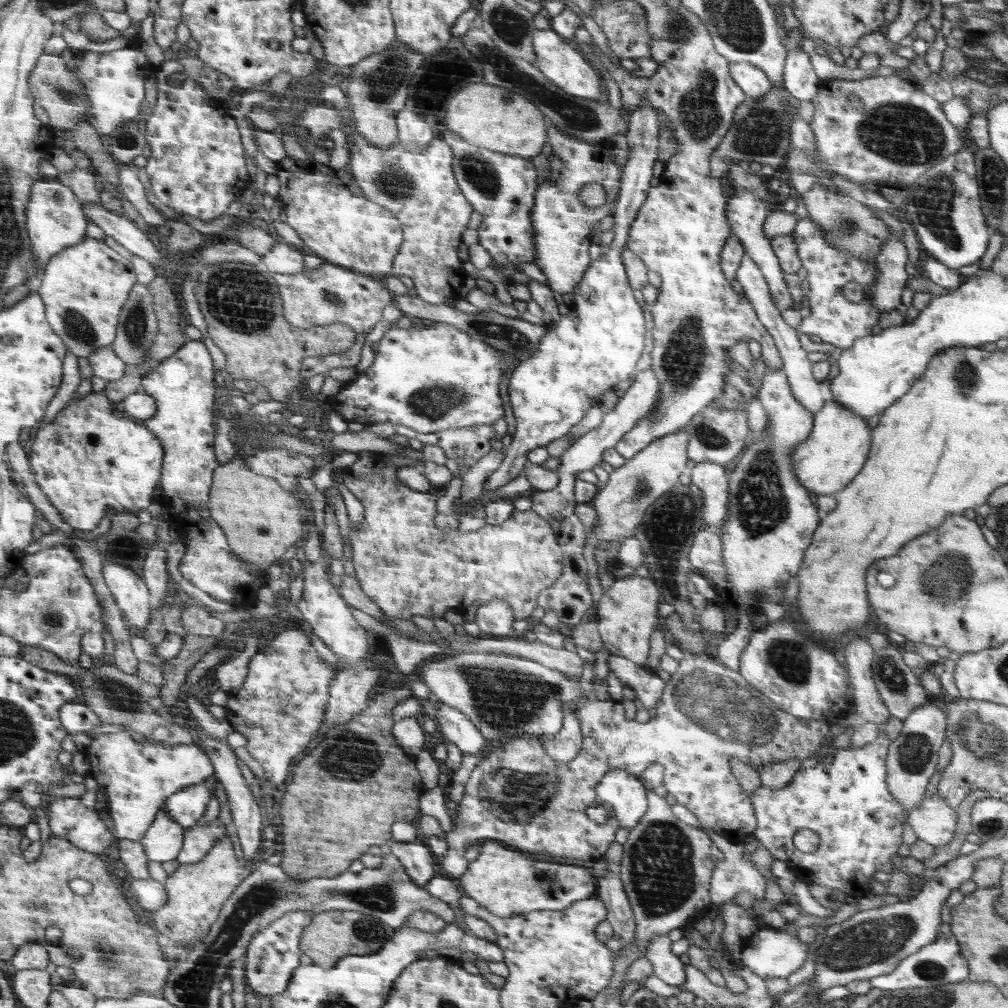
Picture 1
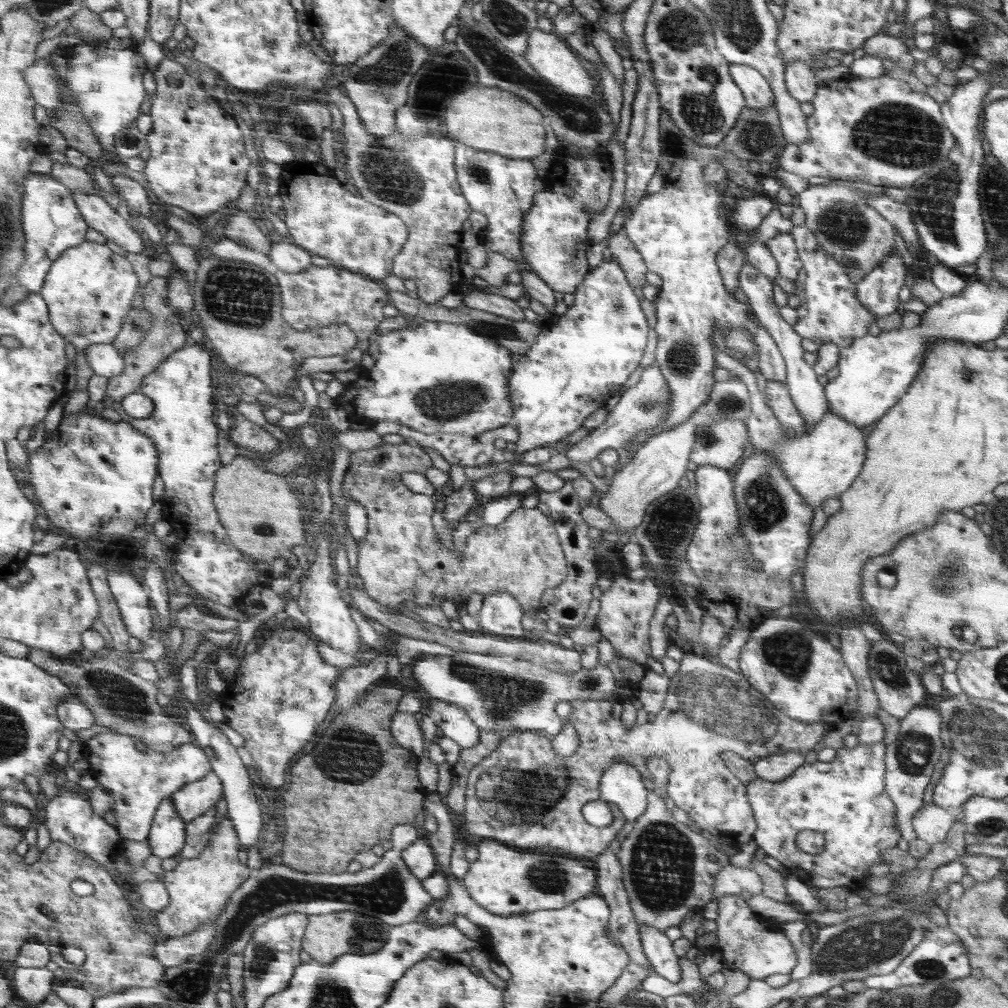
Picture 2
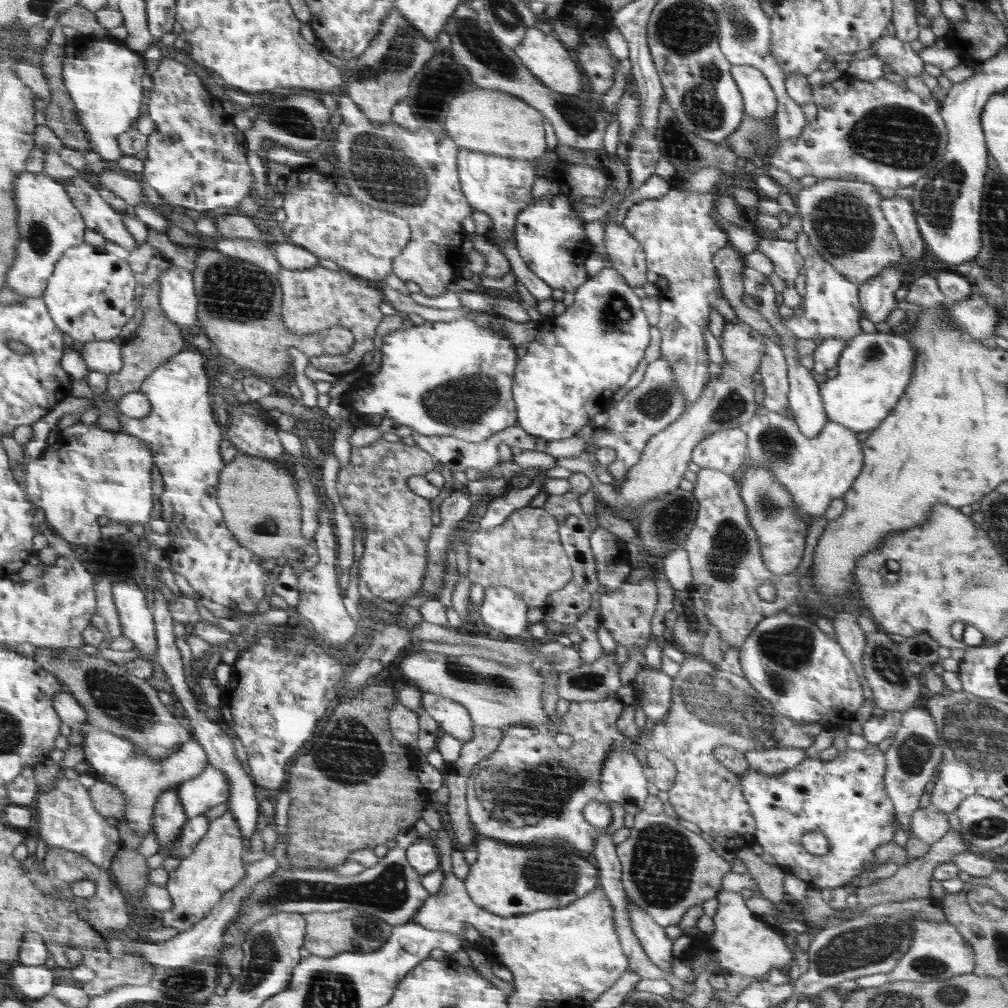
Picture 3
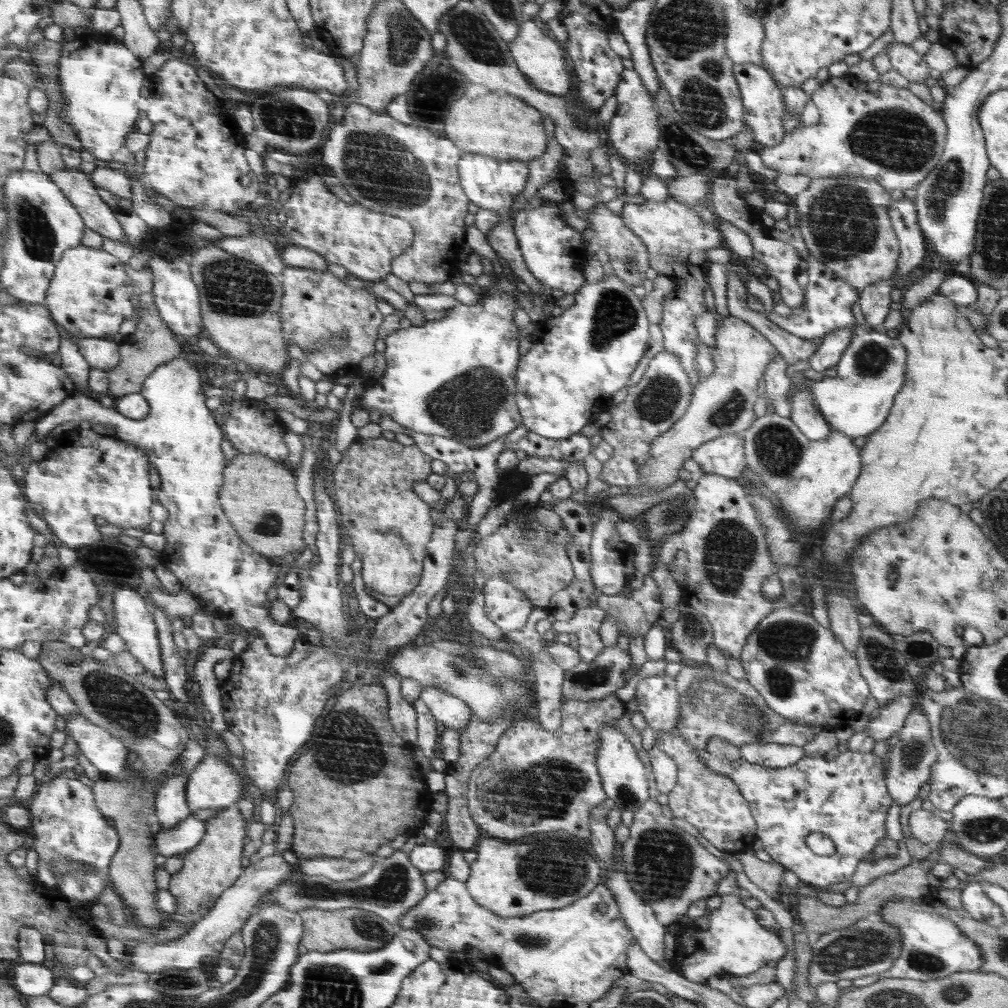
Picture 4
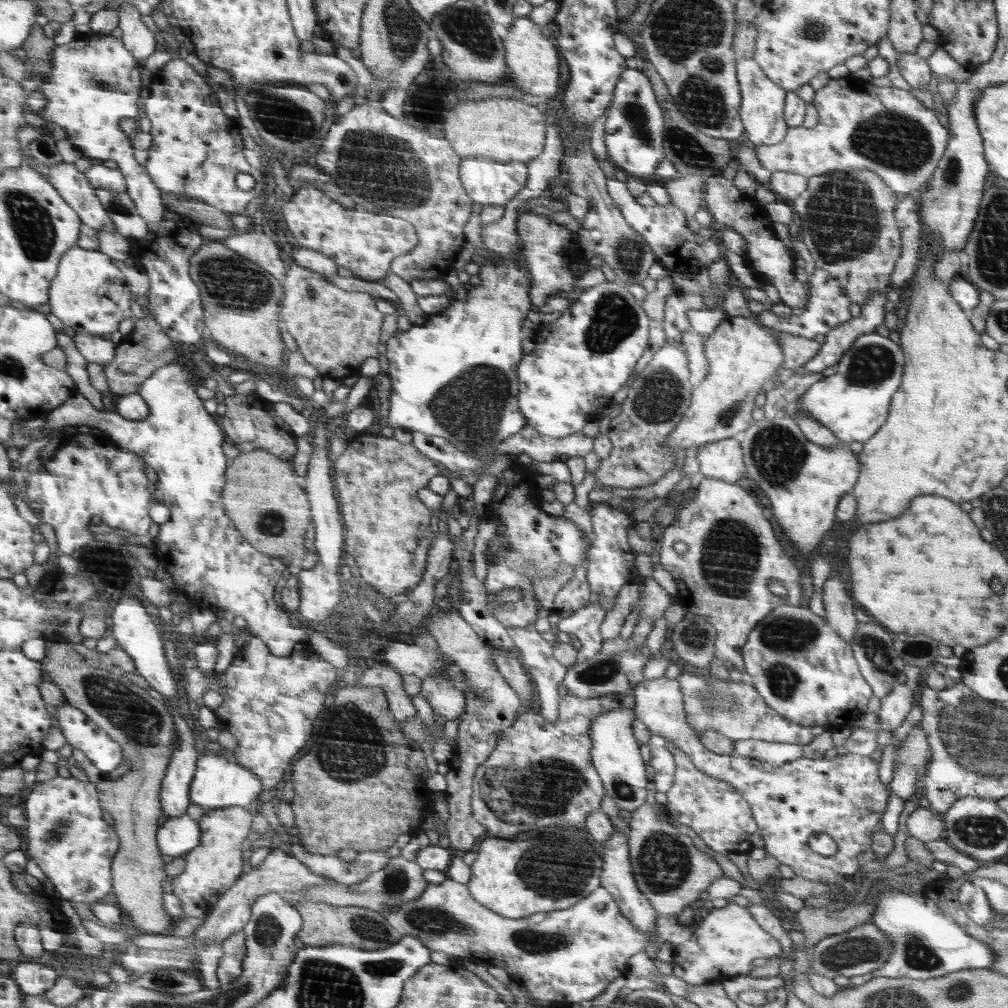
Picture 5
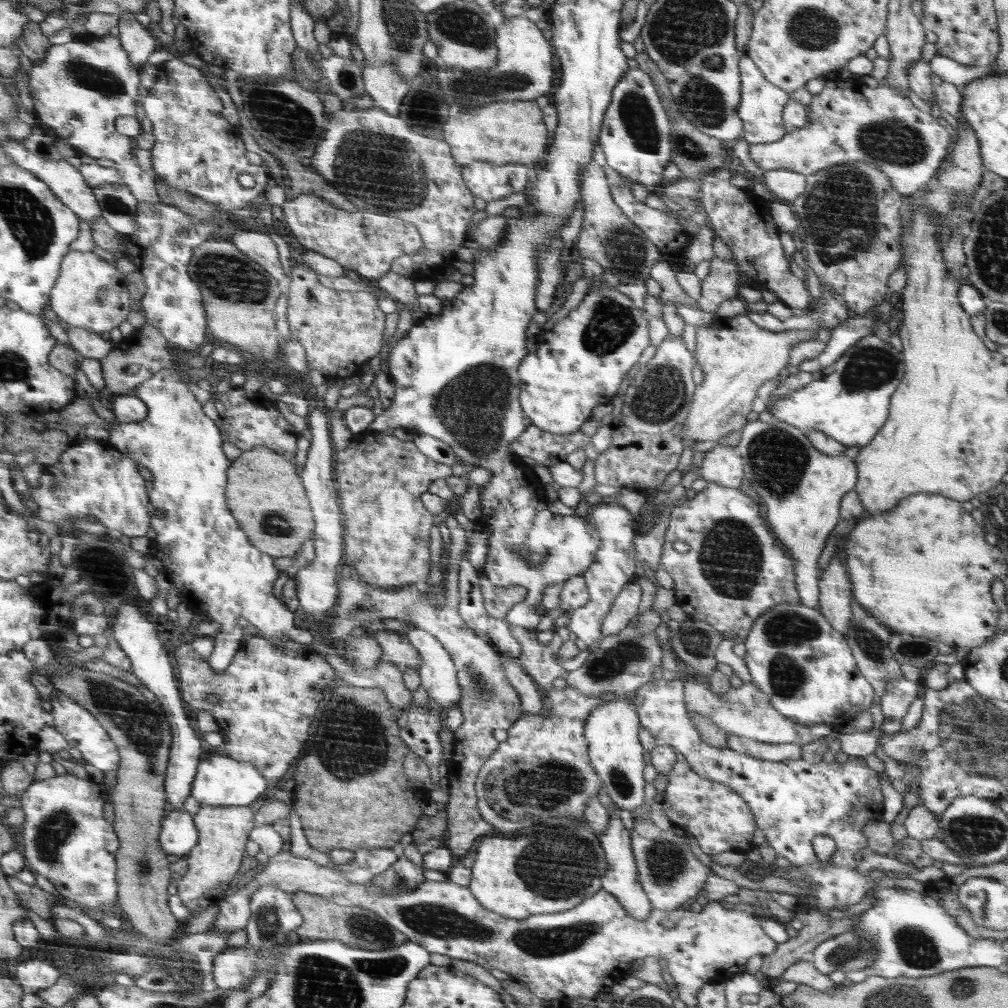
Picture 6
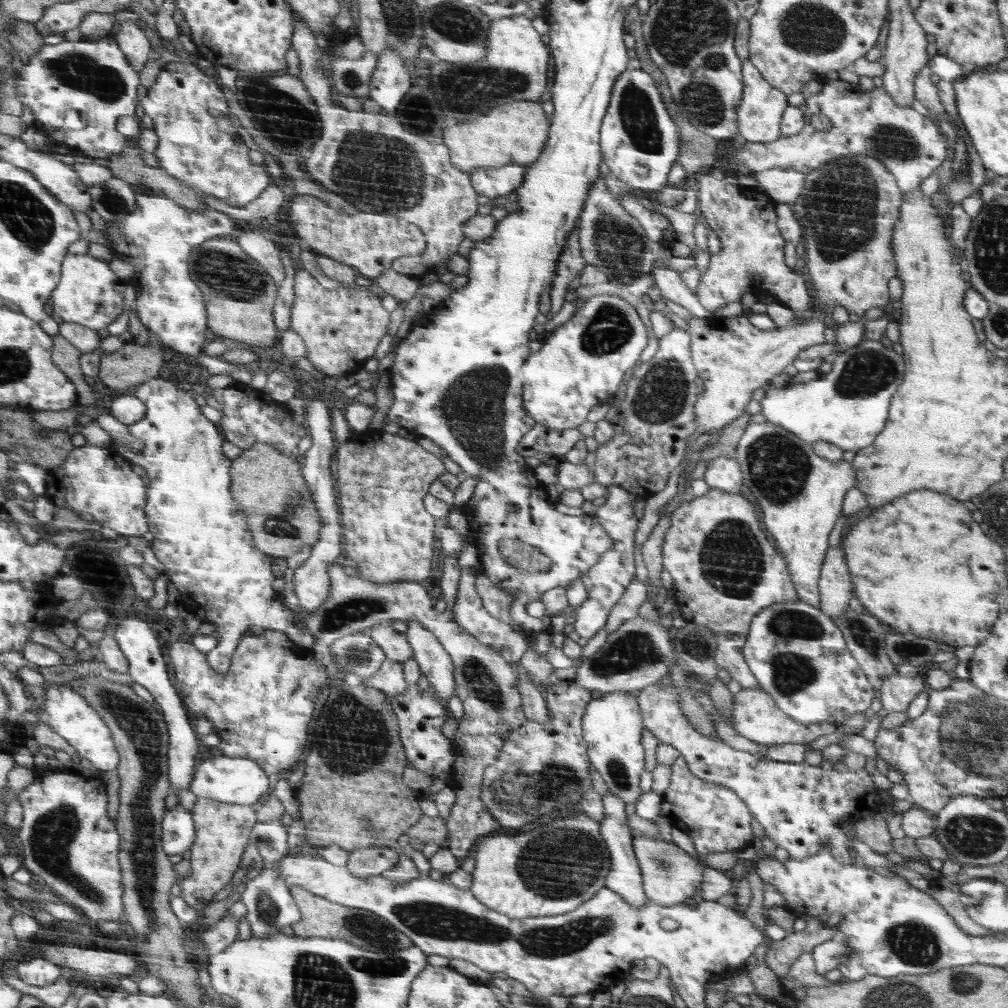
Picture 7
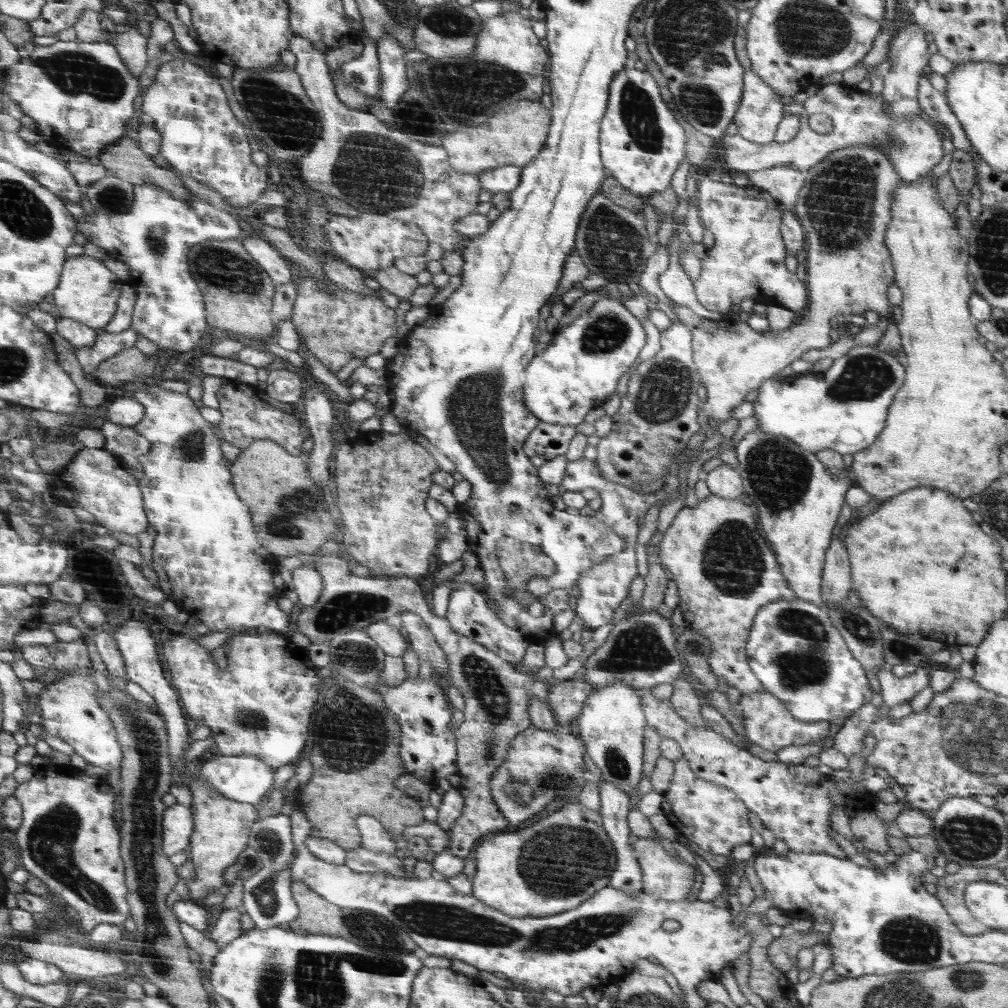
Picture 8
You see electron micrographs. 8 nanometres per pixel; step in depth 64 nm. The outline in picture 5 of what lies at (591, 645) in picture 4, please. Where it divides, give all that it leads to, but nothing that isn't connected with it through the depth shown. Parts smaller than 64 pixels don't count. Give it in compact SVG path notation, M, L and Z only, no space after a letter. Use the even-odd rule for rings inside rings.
M594 505L590 515L593 537L590 539L590 550L587 552L589 565L586 567L586 580L595 599L584 608L574 611L568 618L560 620L557 626L558 632L574 634L582 643L582 647L577 650L576 663L578 664L597 655L604 643L604 638L599 630L607 610L598 603L596 598L600 596L601 598L616 598L620 589L628 584L628 580L636 573L636 570L632 568L634 560L636 560L636 551L630 552L630 548L628 548L629 534L626 534L629 532L630 526L635 524L632 522L632 518L628 518L628 514L624 514L624 511L616 506L606 508Z

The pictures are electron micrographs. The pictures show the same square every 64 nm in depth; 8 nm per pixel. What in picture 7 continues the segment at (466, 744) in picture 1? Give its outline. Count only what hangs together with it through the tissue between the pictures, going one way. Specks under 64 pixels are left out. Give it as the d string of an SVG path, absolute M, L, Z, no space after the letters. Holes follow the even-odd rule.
M416 619L406 620L407 630L405 635L408 637L409 644L413 647L413 658L419 664L422 677L426 677L429 682L430 690L436 696L447 702L455 694L456 679L454 679L454 663L438 639L424 628Z

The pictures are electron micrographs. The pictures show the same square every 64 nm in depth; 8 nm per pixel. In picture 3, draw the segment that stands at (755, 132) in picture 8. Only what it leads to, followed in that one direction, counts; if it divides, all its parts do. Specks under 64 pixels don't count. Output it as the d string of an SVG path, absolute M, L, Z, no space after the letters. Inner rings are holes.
M735 65L733 79L744 97L744 111L750 118L775 118L777 93L768 77L760 69L749 65Z

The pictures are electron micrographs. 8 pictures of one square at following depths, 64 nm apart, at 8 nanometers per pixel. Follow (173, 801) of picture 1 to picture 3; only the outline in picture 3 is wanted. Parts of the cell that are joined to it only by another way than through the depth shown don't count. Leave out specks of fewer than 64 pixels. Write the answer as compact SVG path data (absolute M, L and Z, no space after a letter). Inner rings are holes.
M212 763L198 778L180 786L181 799L190 819L220 804L230 804L231 784L224 771Z

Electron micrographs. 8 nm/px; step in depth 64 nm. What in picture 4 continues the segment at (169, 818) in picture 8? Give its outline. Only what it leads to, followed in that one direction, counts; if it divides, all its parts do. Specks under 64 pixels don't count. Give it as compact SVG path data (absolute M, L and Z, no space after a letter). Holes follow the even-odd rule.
M192 815L180 822L176 828L162 831L157 829L156 843L160 854L171 857L186 855L193 848L200 846L209 831L207 821L198 820Z

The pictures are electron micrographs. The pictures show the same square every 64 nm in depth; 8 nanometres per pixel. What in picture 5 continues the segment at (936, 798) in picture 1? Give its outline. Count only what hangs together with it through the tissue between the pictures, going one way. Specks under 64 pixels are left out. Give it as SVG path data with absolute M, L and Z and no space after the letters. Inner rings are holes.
M918 806L907 819L910 837L923 843L943 838L945 823L941 814L934 814L930 809Z

